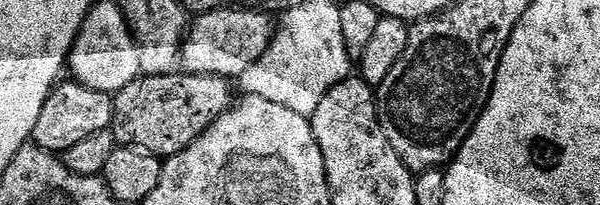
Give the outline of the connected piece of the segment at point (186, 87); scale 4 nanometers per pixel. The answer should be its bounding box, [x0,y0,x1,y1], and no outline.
[112,75,236,157]

